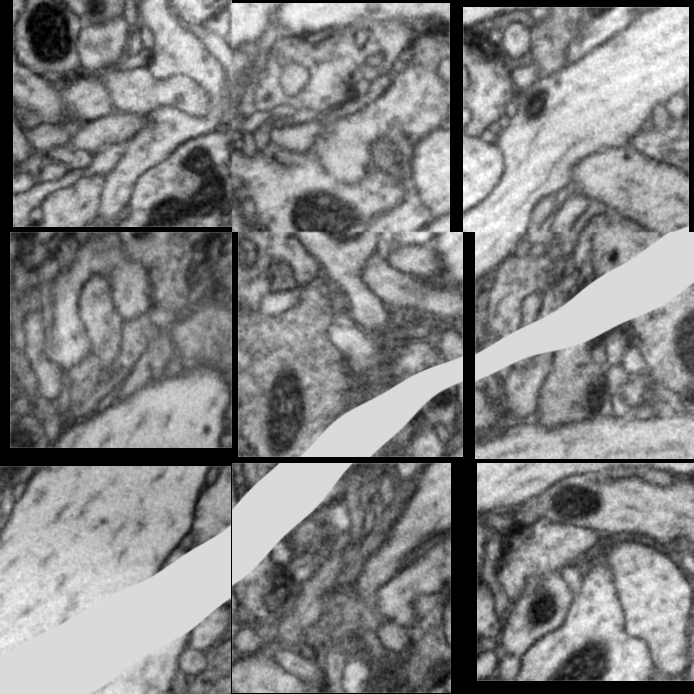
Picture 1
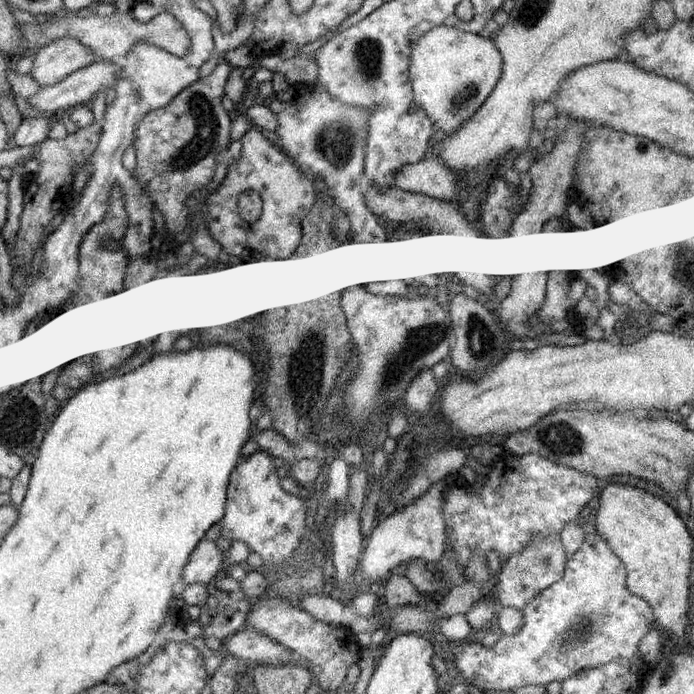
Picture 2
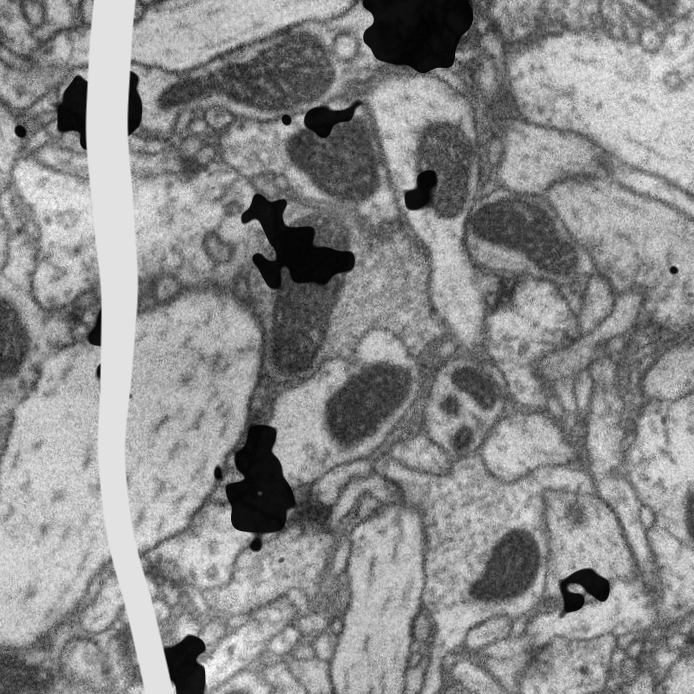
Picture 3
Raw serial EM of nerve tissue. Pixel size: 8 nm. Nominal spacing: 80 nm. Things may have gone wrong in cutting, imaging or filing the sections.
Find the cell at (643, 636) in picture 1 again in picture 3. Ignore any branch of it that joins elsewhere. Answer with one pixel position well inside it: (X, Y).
(587, 546)

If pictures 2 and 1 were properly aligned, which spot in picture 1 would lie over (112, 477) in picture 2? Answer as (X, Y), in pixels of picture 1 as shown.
(91, 513)

